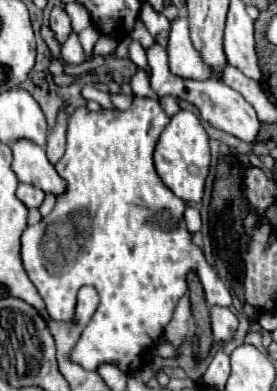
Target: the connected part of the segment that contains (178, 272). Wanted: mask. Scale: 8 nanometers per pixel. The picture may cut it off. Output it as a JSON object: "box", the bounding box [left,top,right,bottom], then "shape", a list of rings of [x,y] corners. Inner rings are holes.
{"box":[21,97,231,373],"shape":[[[133,97],[131,107],[125,111],[75,109],[69,119],[65,155],[55,165],[59,175],[69,183],[67,195],[57,199],[55,209],[41,219],[39,225],[27,227],[21,235],[21,261],[45,301],[49,319],[75,323],[77,291],[83,285],[91,285],[99,291],[101,303],[69,353],[69,359],[83,369],[97,369],[99,363],[105,361],[119,363],[125,373],[139,369],[145,363],[147,349],[155,347],[161,339],[179,297],[185,295],[185,275],[191,269],[197,271],[209,305],[231,305],[227,285],[191,241],[183,219],[185,203],[163,185],[153,167],[153,149],[167,123],[169,117],[161,101],[151,97]]]}

